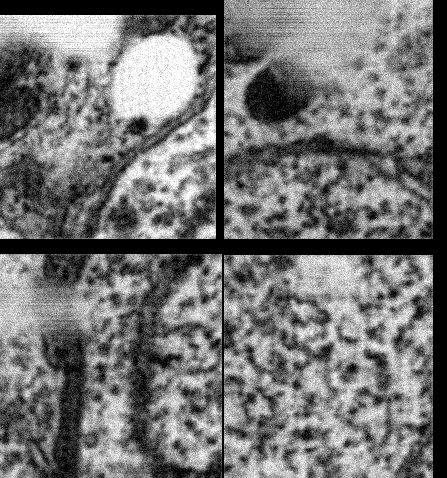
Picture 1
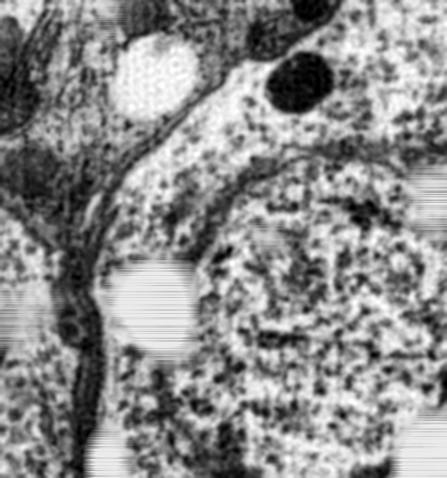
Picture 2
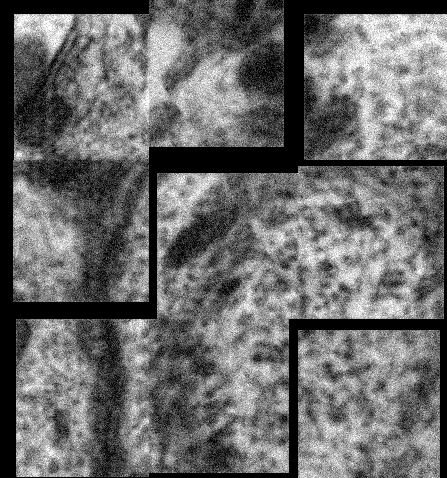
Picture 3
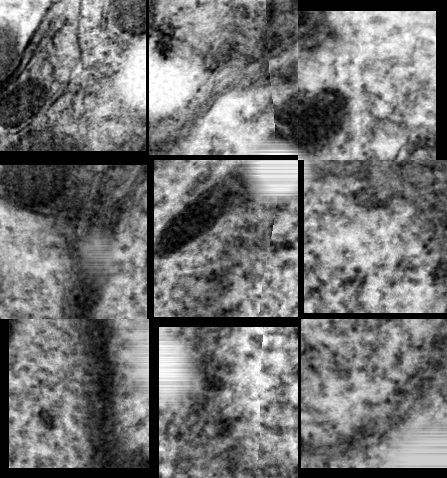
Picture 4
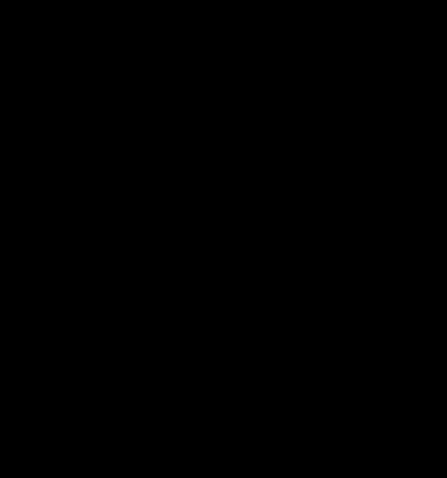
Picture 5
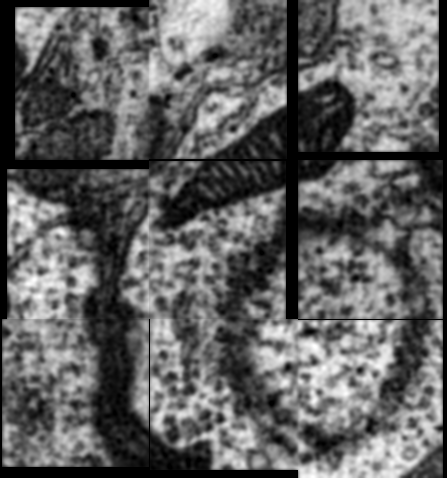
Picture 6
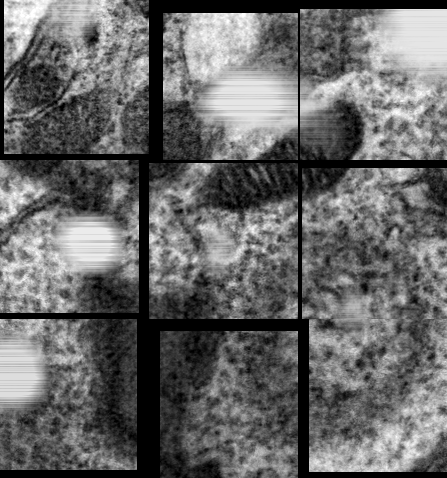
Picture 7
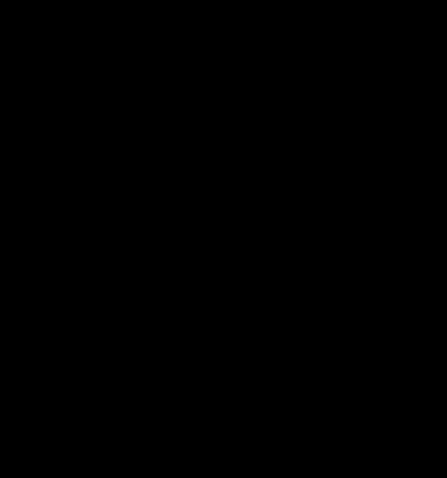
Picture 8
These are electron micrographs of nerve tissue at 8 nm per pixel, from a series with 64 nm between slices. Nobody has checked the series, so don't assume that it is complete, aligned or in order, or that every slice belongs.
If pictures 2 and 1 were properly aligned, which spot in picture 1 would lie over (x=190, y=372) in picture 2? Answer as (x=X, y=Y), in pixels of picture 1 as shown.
(x=180, y=397)

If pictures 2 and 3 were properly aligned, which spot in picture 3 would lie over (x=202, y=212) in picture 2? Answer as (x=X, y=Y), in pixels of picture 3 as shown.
(x=209, y=245)

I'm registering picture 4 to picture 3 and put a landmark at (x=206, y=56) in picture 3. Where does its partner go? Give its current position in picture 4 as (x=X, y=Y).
(x=227, y=87)

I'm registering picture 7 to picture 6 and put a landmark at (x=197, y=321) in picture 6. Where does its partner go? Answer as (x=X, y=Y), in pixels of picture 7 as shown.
(x=206, y=342)

